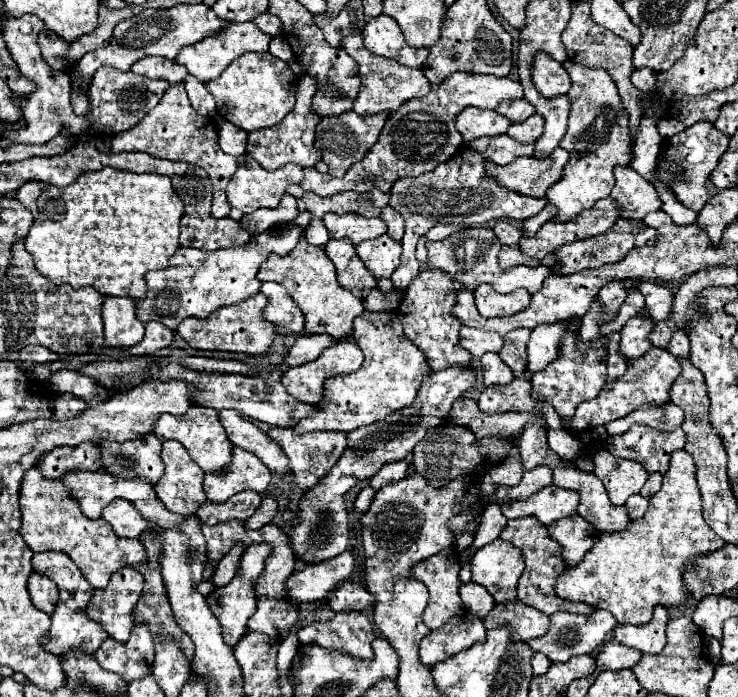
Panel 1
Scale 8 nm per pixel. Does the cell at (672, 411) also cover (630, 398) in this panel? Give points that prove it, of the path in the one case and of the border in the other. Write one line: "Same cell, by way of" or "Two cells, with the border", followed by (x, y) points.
Two cells, with the border (604, 426), (609, 422), (627, 416), (629, 413), (644, 406), (644, 404), (664, 406), (670, 401)

